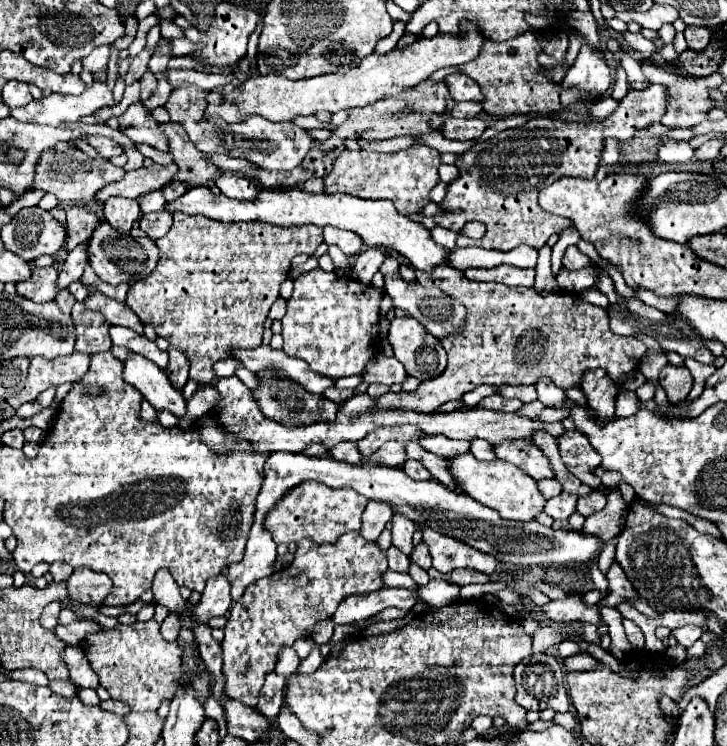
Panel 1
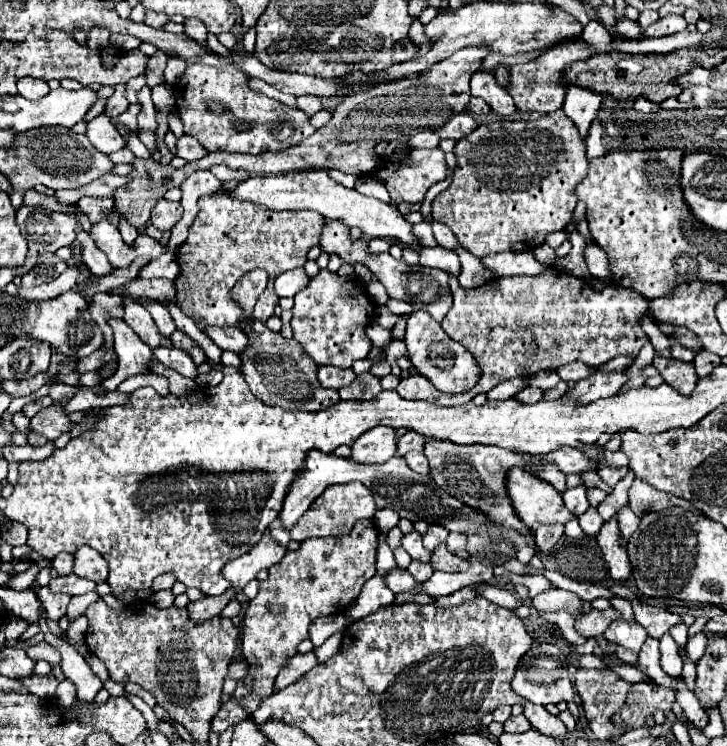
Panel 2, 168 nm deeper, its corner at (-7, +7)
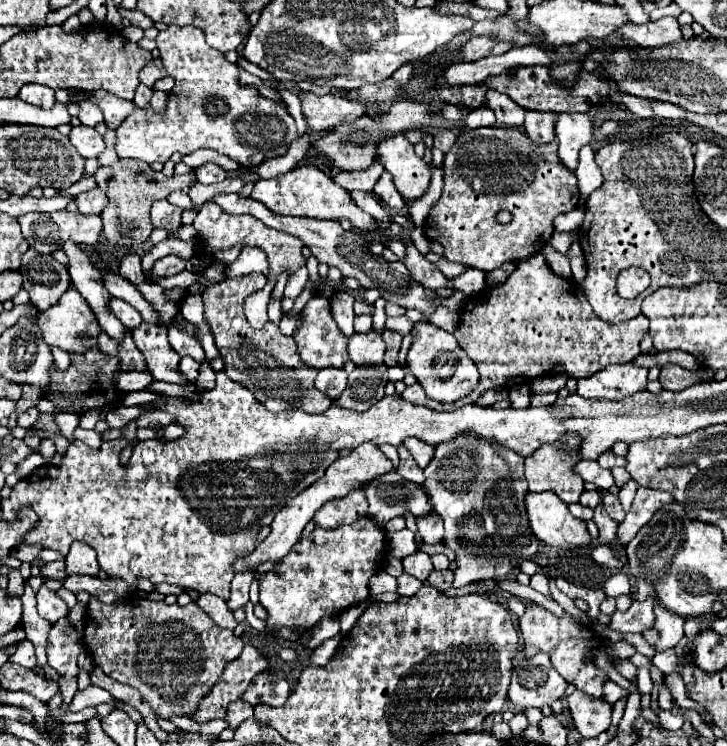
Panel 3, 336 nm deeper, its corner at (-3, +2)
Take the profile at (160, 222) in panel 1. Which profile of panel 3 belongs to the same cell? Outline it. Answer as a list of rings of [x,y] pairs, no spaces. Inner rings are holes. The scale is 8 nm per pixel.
[[[159,200],[151,206],[151,222],[155,228],[175,232],[181,226],[181,208],[169,204],[167,200]]]

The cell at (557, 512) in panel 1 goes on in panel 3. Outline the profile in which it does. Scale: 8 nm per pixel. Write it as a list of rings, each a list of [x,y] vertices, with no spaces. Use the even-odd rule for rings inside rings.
[[[579,502],[567,504],[567,508],[569,508],[569,512],[571,512],[575,518],[579,518],[579,520],[591,520],[591,518],[593,518],[593,510],[589,510],[589,508],[581,506]]]

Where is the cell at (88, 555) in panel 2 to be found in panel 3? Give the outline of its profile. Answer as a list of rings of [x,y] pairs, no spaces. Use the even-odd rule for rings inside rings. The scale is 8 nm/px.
[[[73,542],[71,550],[65,558],[67,564],[67,574],[89,574],[97,576],[99,564],[97,564],[97,554],[91,546],[83,542]]]

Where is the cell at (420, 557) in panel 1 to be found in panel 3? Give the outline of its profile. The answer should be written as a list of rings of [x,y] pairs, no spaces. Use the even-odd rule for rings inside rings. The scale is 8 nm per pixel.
[[[431,514],[431,518],[419,518],[417,526],[425,544],[439,544],[443,540],[443,520],[439,514]]]

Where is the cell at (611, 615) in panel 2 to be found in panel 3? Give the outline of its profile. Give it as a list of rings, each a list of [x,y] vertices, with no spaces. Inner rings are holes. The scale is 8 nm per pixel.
[[[647,598],[645,602],[633,602],[627,612],[615,612],[611,616],[611,622],[607,624],[609,630],[617,632],[643,632],[653,626],[653,598]]]

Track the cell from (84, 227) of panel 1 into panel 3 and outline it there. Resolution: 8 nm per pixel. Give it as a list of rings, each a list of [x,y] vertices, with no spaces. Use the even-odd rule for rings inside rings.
[[[95,188],[89,192],[83,192],[77,196],[77,208],[81,214],[101,214],[103,208],[107,206],[107,196],[103,190]]]

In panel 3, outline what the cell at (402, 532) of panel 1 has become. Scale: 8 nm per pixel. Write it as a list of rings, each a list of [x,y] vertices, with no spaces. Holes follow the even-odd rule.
[[[417,550],[415,554],[403,558],[403,566],[405,566],[405,572],[419,578],[419,580],[427,580],[429,578],[429,572],[433,570],[433,564],[431,564],[431,558],[429,554]]]

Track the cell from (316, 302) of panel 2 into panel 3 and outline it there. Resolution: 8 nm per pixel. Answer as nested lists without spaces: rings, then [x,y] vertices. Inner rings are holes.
[[[315,294],[305,304],[305,308],[301,310],[301,314],[299,314],[299,328],[295,330],[293,338],[297,342],[299,356],[301,356],[301,360],[307,366],[313,366],[313,368],[329,368],[329,366],[343,368],[343,364],[349,360],[349,352],[347,352],[347,340],[349,338],[339,330],[337,322],[333,320],[331,300],[321,296],[321,294]]]

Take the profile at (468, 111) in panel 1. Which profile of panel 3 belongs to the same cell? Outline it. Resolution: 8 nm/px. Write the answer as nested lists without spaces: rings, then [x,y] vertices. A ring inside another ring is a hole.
[[[485,106],[475,108],[469,112],[467,120],[465,120],[467,128],[481,128],[481,126],[495,126],[495,114],[491,114],[491,110],[487,110]]]

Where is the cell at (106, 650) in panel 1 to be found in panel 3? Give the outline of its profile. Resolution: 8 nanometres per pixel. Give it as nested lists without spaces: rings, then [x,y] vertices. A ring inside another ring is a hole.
[[[91,598],[89,604],[87,604],[87,618],[85,618],[85,630],[83,630],[83,644],[85,644],[85,650],[93,654],[95,666],[99,666],[107,676],[119,680],[121,684],[129,684],[129,686],[137,688],[139,694],[143,696],[143,700],[147,700],[147,702],[151,704],[151,708],[157,712],[159,718],[173,718],[173,716],[187,716],[187,718],[193,718],[195,712],[199,710],[201,700],[203,700],[203,698],[211,692],[211,688],[219,682],[219,678],[221,678],[221,674],[223,674],[227,662],[235,660],[235,656],[239,656],[241,650],[243,650],[241,638],[237,638],[237,636],[233,634],[233,630],[227,630],[227,628],[217,626],[217,624],[213,622],[213,618],[211,618],[207,612],[203,612],[201,608],[197,608],[195,602],[191,602],[191,604],[187,604],[187,606],[179,606],[179,604],[167,606],[165,602],[149,602],[149,600],[145,600],[145,598],[131,598],[131,600],[123,602],[121,606],[103,604],[103,602]]]

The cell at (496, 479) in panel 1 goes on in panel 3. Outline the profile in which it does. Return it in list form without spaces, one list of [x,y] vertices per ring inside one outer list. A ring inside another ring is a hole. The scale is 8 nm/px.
[[[527,492],[525,508],[535,538],[549,546],[575,548],[591,542],[583,520],[575,520],[553,492]]]

